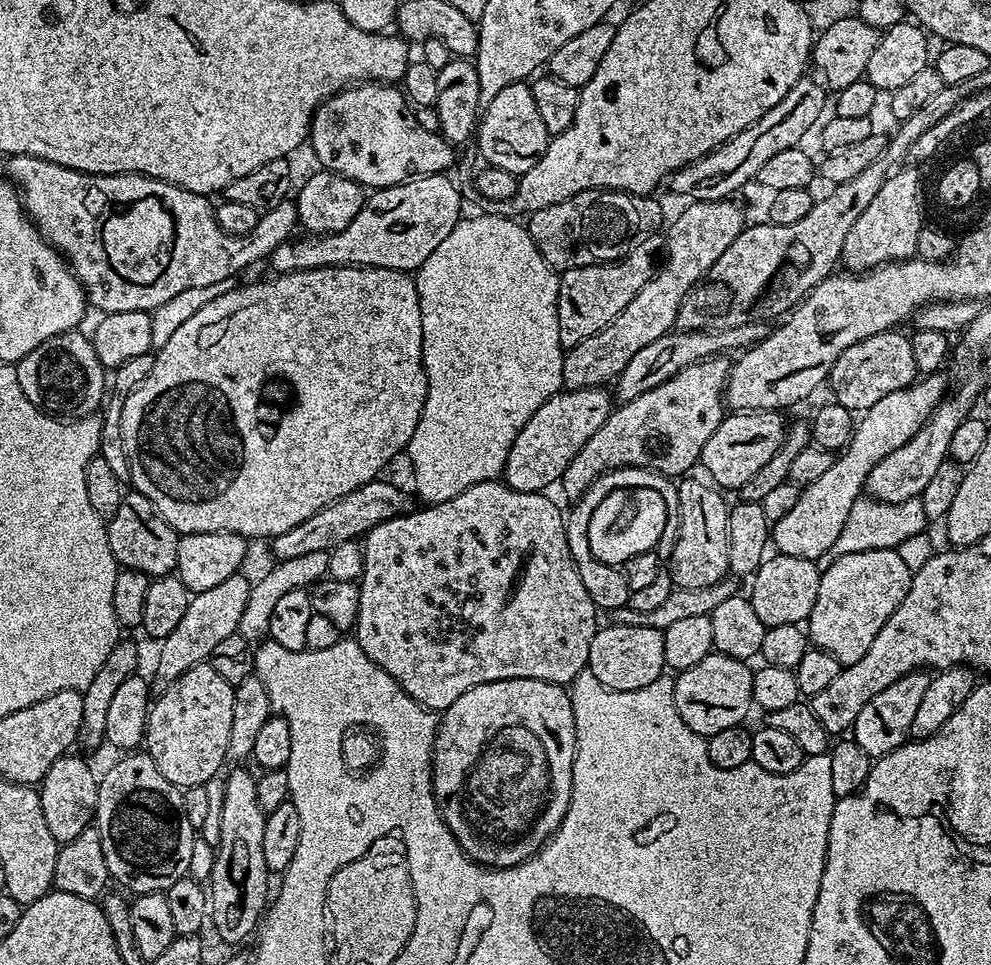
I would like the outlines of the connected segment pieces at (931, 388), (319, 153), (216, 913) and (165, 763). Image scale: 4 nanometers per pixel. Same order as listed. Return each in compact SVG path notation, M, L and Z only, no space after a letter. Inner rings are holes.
M933 374L917 379L902 390L894 390L894 394L886 394L886 398L874 402L874 406L863 412L856 420L856 429L852 431L850 442L833 459L830 470L826 470L818 482L803 485L798 502L790 509L790 514L771 525L770 540L779 555L815 561L820 555L826 554L837 541L850 515L850 506L861 499L872 467L882 462L886 454L898 450L898 446L910 442L932 417L940 401L945 399L949 388L942 377Z
M357 82L329 96L312 114L311 144L313 154L320 159L321 169L350 178L368 190L389 188L418 176L447 173L454 152L453 145L439 132L422 130L422 126L418 126L418 118L406 103L403 91L388 82Z
M244 766L233 767L228 781L224 784L224 801L219 801L220 841L216 844L216 857L210 860L210 876L212 872L212 888L210 884L210 924L216 927L216 932L228 944L236 944L251 937L257 931L258 925L270 903L270 888L268 879L270 873L266 866L266 858L262 858L262 830L266 813L256 801L256 776L248 773Z
M205 662L203 664L196 664L190 670L186 670L186 674L182 674L177 678L173 684L167 685L163 689L164 692L160 697L151 701L148 709L148 725L144 731L144 743L143 747L146 749L148 756L154 758L154 766L158 766L158 770L162 770L162 778L166 778L166 782L170 782L178 789L185 788L198 788L207 785L207 780L212 780L216 776L216 771L223 765L225 766L227 761L227 743L230 737L230 726L233 721L233 705L234 705L234 692L233 685L226 682L226 678L222 678L222 674L218 674L218 670L212 668L211 663Z

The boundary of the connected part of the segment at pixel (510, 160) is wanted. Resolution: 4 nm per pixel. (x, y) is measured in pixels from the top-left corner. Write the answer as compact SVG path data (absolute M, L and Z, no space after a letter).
M527 83L511 84L506 86L506 90L498 90L494 100L483 109L478 125L478 141L485 165L522 174L530 170L538 158L542 158L549 139L546 126L542 126L538 106L534 106L534 94Z

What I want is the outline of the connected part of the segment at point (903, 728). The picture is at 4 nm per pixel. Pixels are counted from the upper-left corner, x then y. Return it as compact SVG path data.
M917 670L907 672L898 682L890 682L886 690L878 690L866 706L862 706L862 711L858 718L853 722L850 729L851 739L866 750L866 754L873 758L879 758L898 750L904 744L907 744L912 731L911 724L914 722L914 713L918 710L918 705L922 702L922 694L926 694L926 686L930 686L932 676L927 671Z

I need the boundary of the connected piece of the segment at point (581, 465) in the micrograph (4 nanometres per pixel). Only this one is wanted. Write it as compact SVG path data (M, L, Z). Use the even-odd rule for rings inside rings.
M718 355L694 362L686 370L678 370L662 386L613 407L606 422L578 450L562 474L560 487L568 501L579 500L598 476L614 468L648 468L665 478L691 473L688 471L697 467L702 446L710 442L710 434L718 430L726 415L722 397L730 364L724 360L723 355Z

